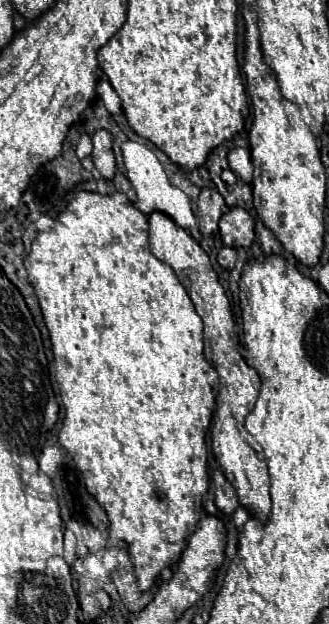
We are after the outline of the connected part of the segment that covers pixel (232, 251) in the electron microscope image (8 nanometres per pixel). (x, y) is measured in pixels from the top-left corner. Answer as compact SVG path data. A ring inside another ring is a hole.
M224 247L217 255L217 262L225 269L231 270L234 268L237 259L237 252L235 248Z

